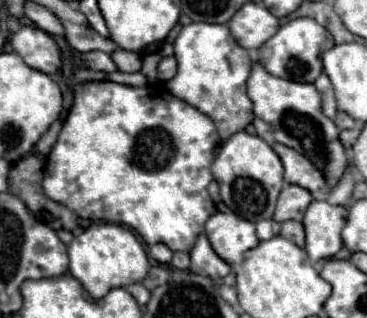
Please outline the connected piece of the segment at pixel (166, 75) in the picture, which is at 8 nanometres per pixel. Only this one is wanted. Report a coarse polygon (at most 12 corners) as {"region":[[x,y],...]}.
{"region":[[162,58],[158,78],[162,82],[176,76],[176,58]]}

